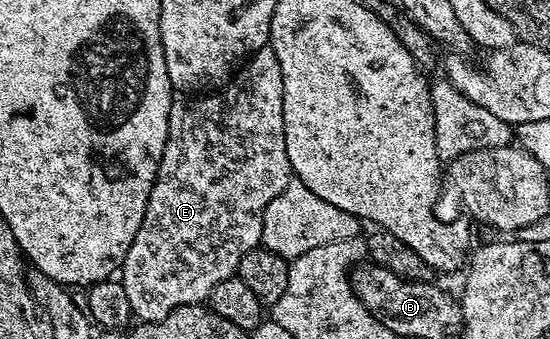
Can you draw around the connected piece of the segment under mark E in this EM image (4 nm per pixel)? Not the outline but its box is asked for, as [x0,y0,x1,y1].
[119,45,291,323]

